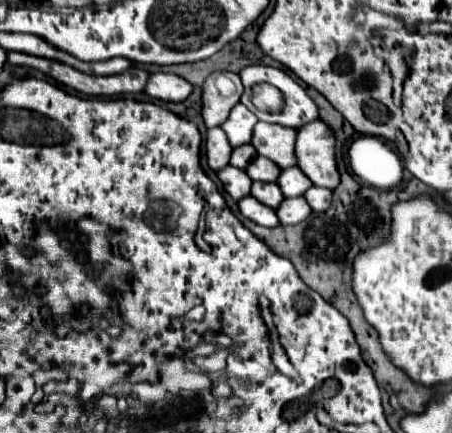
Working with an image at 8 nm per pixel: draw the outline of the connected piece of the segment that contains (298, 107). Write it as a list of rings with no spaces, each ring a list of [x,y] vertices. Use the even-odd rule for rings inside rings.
[[[252,65],[252,67],[246,67],[244,71],[240,71],[238,75],[244,83],[244,95],[240,97],[240,103],[244,107],[248,107],[260,121],[278,123],[278,125],[298,129],[300,125],[318,119],[318,107],[286,71],[276,69],[276,67],[266,67],[266,65]],[[258,83],[270,83],[282,91],[284,107],[278,115],[258,111],[250,103],[250,89],[252,89],[252,85],[258,85]],[[292,121],[296,121],[296,123],[292,123]]]

